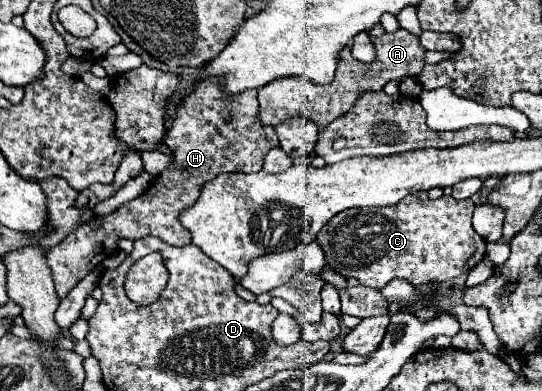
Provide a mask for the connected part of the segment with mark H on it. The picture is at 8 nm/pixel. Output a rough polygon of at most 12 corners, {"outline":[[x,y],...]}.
{"outline":[[194,84],[148,188],[48,250],[64,298],[118,238],[192,242],[180,222],[204,182],[260,172],[278,146],[258,90]]}

